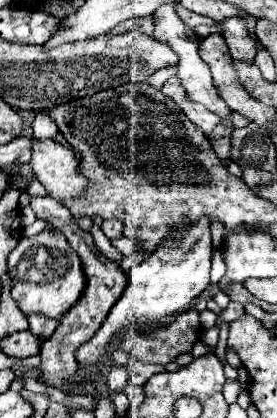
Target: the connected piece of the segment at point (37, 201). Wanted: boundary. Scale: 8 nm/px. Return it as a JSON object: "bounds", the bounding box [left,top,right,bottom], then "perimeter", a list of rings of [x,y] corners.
{"bounds":[30,196,126,394],"perimeter":[[[30,196],[30,204],[32,210],[38,218],[50,222],[54,228],[60,228],[62,234],[66,236],[66,240],[70,242],[70,246],[78,252],[80,260],[82,260],[82,268],[86,274],[86,290],[82,292],[80,300],[60,318],[60,324],[56,328],[56,332],[42,344],[40,350],[40,382],[42,384],[52,384],[56,388],[60,388],[66,394],[74,392],[74,386],[78,384],[78,364],[74,358],[76,348],[86,342],[90,336],[96,334],[96,330],[102,326],[102,322],[106,320],[106,314],[110,312],[110,306],[114,306],[114,302],[118,300],[122,288],[126,286],[126,276],[122,272],[122,268],[118,268],[116,264],[108,262],[96,248],[92,236],[88,232],[82,232],[80,226],[72,220],[70,212],[66,210],[66,206],[62,206],[60,202],[56,202],[50,196]]]}

